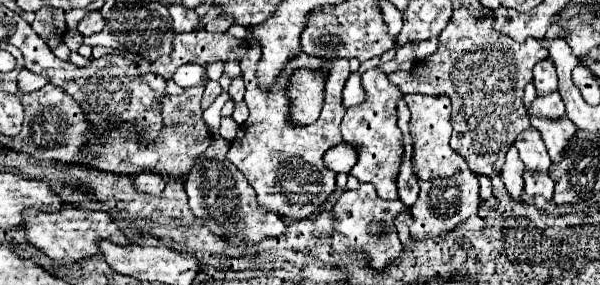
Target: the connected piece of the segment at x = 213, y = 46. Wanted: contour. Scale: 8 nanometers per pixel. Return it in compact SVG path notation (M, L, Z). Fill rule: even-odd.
M203 29L175 35L173 51L167 57L157 61L139 59L141 71L153 71L161 77L173 77L173 71L185 63L209 65L213 61L231 61L241 59L247 51L247 41L235 39L227 33L207 33Z

